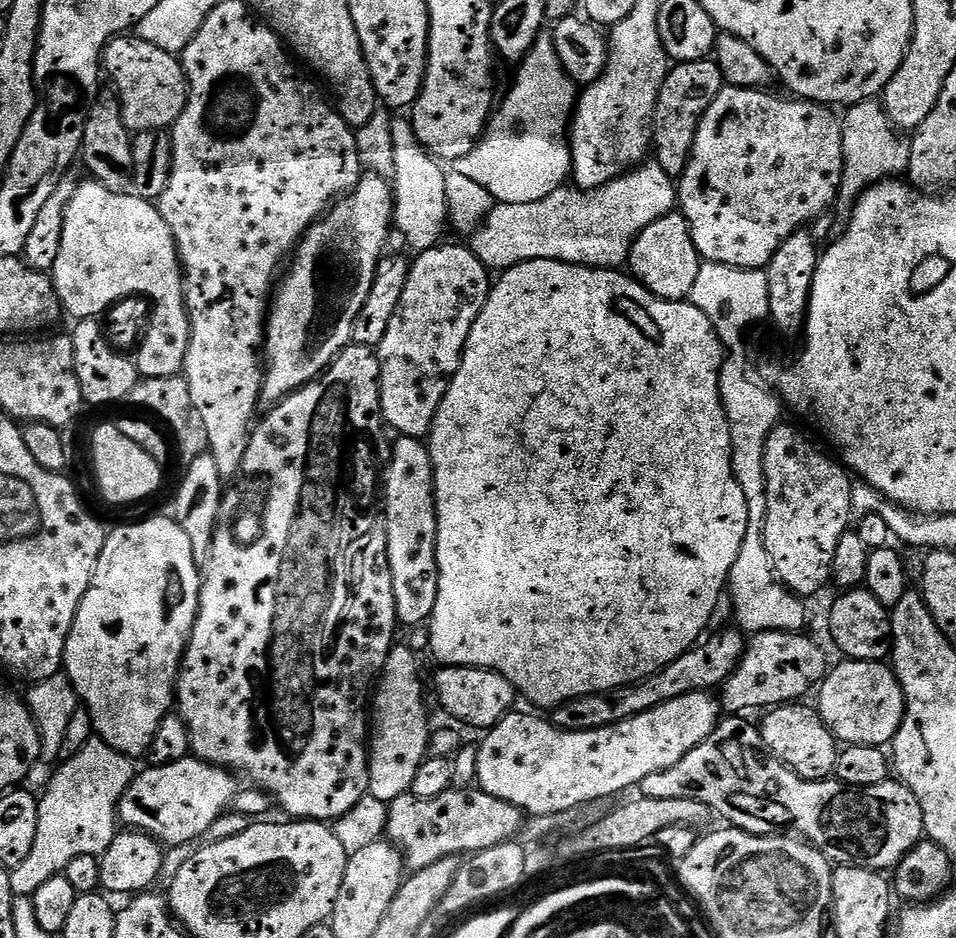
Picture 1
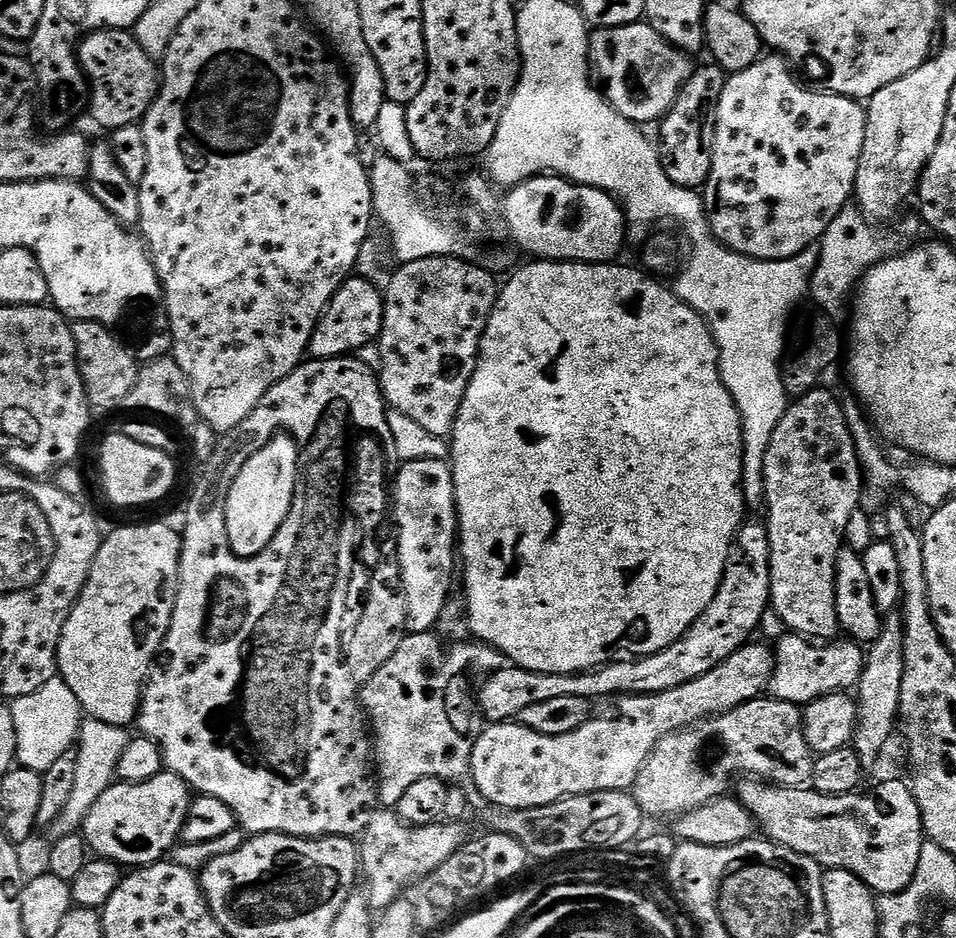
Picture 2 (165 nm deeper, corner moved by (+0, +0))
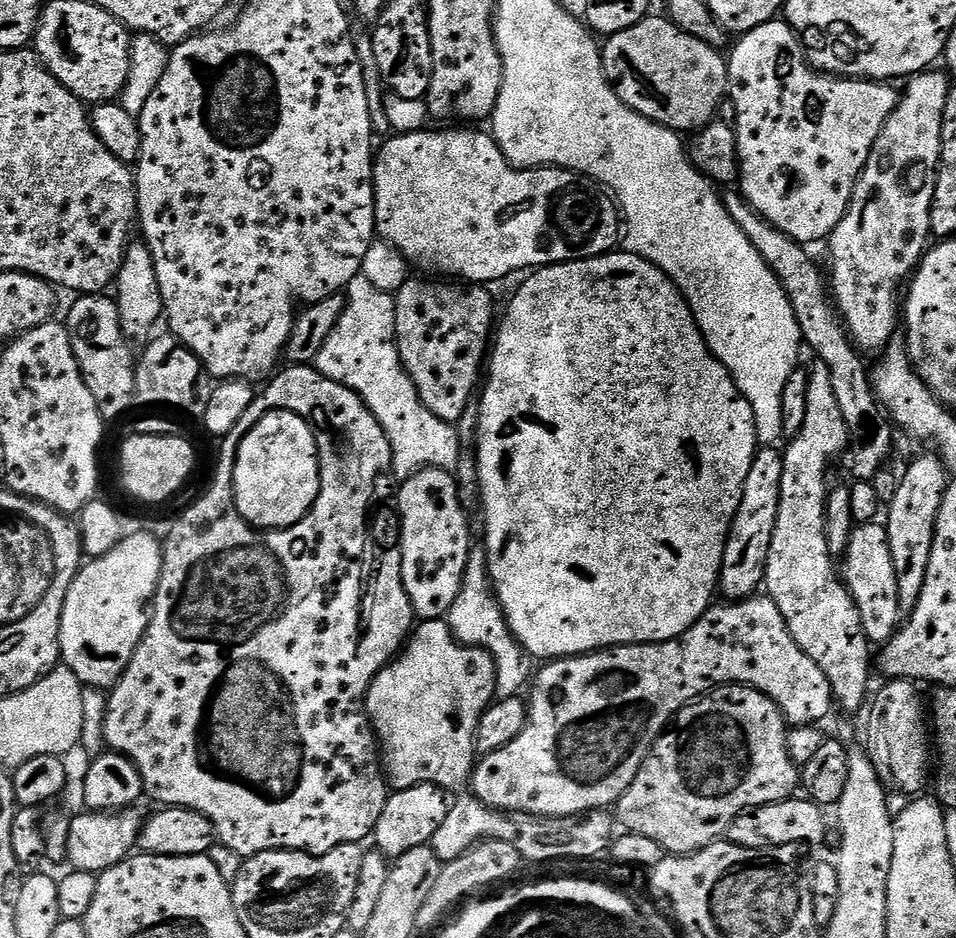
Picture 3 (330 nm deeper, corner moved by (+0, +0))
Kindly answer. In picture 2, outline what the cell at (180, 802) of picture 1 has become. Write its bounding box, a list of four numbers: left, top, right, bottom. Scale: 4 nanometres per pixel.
[82,770,194,866]

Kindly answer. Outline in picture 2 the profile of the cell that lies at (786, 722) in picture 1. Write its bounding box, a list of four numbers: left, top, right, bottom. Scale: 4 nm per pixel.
[630,698,814,818]

